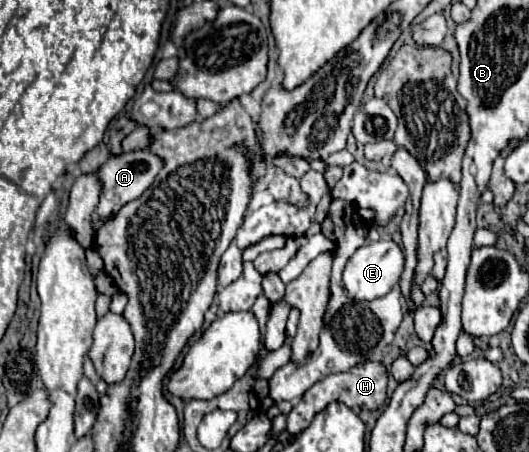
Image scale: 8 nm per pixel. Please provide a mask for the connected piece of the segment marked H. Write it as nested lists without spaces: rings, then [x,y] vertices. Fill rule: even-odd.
[[[362,362],[354,368],[350,368],[348,372],[338,372],[338,374],[330,374],[326,378],[322,378],[320,382],[316,382],[308,392],[303,395],[300,402],[292,408],[287,417],[286,430],[292,435],[297,436],[308,428],[308,424],[312,422],[312,416],[320,410],[324,410],[332,400],[340,400],[344,404],[348,404],[354,410],[374,410],[378,406],[382,406],[386,402],[386,368],[380,362]]]

